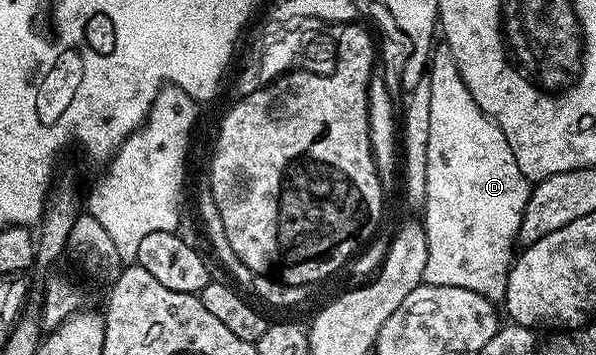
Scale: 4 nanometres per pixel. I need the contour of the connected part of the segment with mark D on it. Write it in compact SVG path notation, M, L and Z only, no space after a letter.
M439 47L434 50L429 61L429 76L432 94L428 171L425 180L427 202L421 210L421 224L427 232L427 258L423 280L428 285L465 287L499 303L507 296L507 274L513 264L511 248L517 245L521 219L525 203L531 194L532 182L523 174L521 167L517 167L517 159L513 159L513 151L505 135L477 107L473 95L469 95L457 71L457 63L446 48Z

